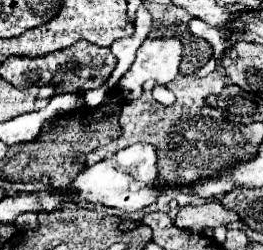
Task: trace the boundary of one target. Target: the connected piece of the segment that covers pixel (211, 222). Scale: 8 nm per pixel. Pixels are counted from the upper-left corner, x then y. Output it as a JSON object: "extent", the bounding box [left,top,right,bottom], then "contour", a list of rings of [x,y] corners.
{"extent":[176,201,238,231],"contour":[[[210,201],[204,205],[188,205],[184,207],[178,217],[176,225],[186,231],[202,231],[202,229],[216,229],[216,227],[228,227],[238,223],[238,215],[234,211],[222,207],[220,201]]]}

